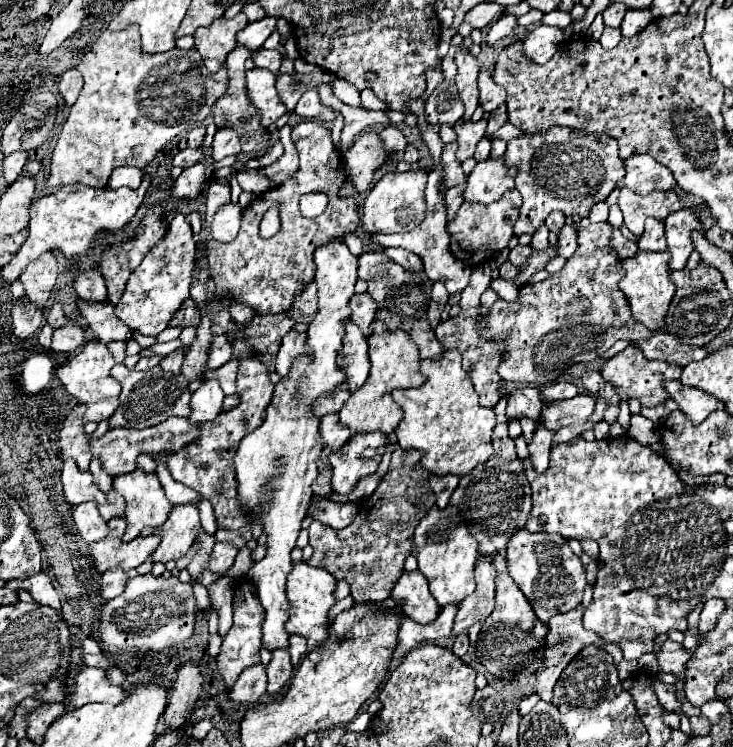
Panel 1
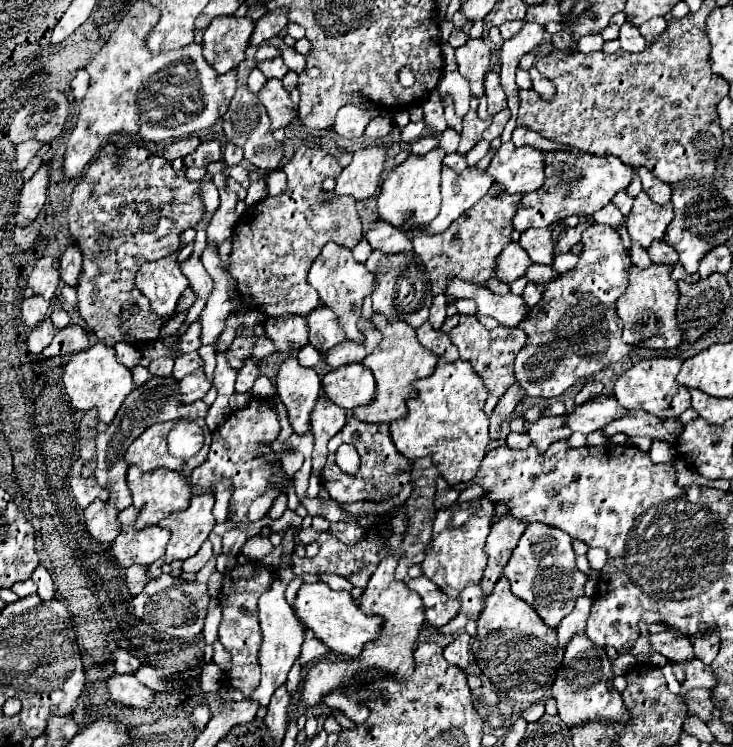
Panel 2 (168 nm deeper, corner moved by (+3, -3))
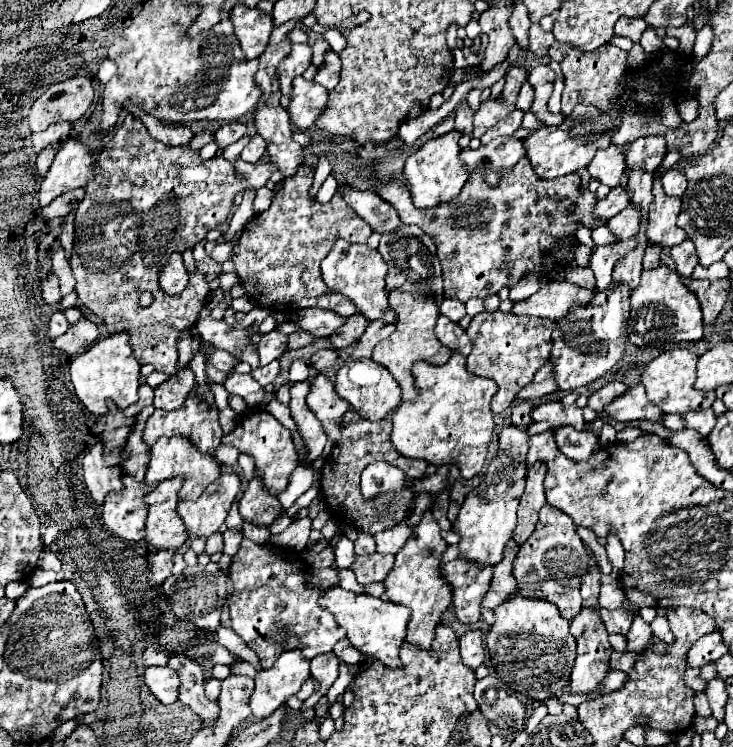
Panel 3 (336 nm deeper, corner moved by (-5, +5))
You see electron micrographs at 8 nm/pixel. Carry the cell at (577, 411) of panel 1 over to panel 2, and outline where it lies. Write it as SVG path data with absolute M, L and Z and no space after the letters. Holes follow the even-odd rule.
M602 394L600 398L592 398L580 406L576 406L570 414L566 414L566 426L572 432L582 432L582 434L590 434L598 428L602 428L604 424L616 420L620 414L626 414L626 410L616 402L614 396L606 396Z

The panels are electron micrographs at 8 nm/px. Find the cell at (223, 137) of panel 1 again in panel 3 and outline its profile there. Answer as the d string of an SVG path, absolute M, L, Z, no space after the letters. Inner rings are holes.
M252 136L250 144L242 150L240 158L242 158L244 162L252 162L252 164L256 164L256 162L264 156L264 152L266 152L266 142L264 142L264 138L260 138L260 136Z

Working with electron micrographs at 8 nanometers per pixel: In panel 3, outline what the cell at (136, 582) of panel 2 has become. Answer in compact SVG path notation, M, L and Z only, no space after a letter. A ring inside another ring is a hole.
M156 552L152 556L152 576L156 582L164 582L164 578L172 576L172 566L174 566L174 552Z

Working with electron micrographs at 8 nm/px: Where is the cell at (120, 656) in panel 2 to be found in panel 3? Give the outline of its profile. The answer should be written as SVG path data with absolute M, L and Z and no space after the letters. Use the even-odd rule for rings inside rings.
M148 648L144 652L144 664L146 666L168 666L168 660L170 660L170 654L154 650L154 648Z

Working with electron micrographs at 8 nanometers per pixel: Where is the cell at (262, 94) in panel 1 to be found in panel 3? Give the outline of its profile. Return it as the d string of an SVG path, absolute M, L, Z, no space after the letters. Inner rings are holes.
M302 76L294 80L294 90L292 90L292 100L288 106L290 122L298 130L310 128L316 118L324 112L328 102L328 90L316 82L308 82Z

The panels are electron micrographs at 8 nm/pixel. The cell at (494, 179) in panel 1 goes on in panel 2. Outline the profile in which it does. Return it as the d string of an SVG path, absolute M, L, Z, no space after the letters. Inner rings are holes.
M506 142L494 154L490 166L486 168L486 174L492 178L494 186L498 186L506 194L532 192L532 190L540 188L540 184L544 182L544 152L530 148L530 146L516 148L512 142Z

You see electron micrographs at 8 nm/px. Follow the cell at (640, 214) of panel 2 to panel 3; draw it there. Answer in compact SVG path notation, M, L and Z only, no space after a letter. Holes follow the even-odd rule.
M660 178L654 180L652 192L654 192L654 202L650 204L648 210L648 228L646 228L648 240L652 244L660 244L666 248L682 244L688 236L676 224L676 218L680 214L680 198L668 196L662 188Z

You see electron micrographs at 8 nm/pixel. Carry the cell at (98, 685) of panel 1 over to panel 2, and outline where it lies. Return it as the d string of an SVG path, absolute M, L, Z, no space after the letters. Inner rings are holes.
M114 674L104 680L112 704L122 704L128 708L148 708L154 692L140 684L132 674Z

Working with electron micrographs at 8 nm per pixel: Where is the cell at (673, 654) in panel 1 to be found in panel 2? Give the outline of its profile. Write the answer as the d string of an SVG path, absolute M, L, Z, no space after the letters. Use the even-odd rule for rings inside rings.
M692 658L688 662L672 662L672 666L680 666L686 672L686 678L682 682L682 690L692 690L692 688L710 688L716 684L714 674L710 672L710 668L700 662L698 658Z

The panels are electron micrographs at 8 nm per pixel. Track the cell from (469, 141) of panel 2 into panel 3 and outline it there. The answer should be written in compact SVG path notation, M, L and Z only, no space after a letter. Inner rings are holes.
M490 98L486 102L482 102L480 110L474 116L474 138L480 138L488 128L492 128L498 120L502 120L504 116L508 116L516 106L504 106L500 104L496 98Z

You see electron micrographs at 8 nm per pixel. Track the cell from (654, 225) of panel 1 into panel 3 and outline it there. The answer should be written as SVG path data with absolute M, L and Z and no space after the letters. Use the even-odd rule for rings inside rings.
M686 240L686 242L678 244L678 246L674 246L674 248L670 250L670 254L672 254L672 258L674 258L676 266L678 266L678 272L680 272L682 276L690 276L692 270L696 268L696 264L698 264L696 246L694 246L690 240Z

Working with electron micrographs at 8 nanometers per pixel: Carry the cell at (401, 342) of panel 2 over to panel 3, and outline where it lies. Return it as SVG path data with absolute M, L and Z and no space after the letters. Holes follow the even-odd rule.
M392 290L390 292L390 308L394 308L398 314L396 330L388 338L384 338L376 344L372 360L376 360L378 364L386 366L392 372L392 376L396 378L396 382L402 388L402 402L408 402L408 400L416 398L416 388L414 388L414 380L410 374L412 364L418 360L432 362L432 364L446 364L452 356L452 350L448 346L444 346L434 334L434 326L440 316L440 308L436 304L434 292L402 294L400 290Z

